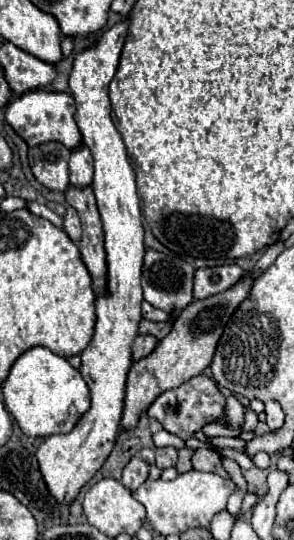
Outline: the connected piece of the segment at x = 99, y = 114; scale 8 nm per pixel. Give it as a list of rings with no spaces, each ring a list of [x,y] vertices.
[[[128,21],[114,25],[104,31],[98,39],[96,47],[82,51],[74,59],[74,67],[70,73],[70,91],[76,99],[76,123],[82,133],[84,145],[92,151],[94,157],[94,195],[98,201],[98,211],[104,223],[106,235],[106,253],[108,253],[108,293],[106,297],[96,297],[96,327],[94,337],[88,347],[82,351],[80,373],[90,389],[92,407],[88,413],[80,417],[76,427],[66,435],[50,435],[38,447],[36,459],[40,465],[42,479],[48,487],[48,493],[62,501],[62,505],[72,505],[78,497],[80,489],[94,477],[94,473],[108,459],[116,435],[120,431],[122,405],[124,405],[124,389],[126,375],[132,367],[130,345],[136,337],[136,327],[140,317],[142,303],[142,263],[144,263],[144,227],[140,213],[140,199],[136,193],[134,169],[128,161],[126,147],[122,143],[122,135],[116,131],[112,123],[112,107],[108,99],[108,85],[118,69],[120,51],[126,39]]]

